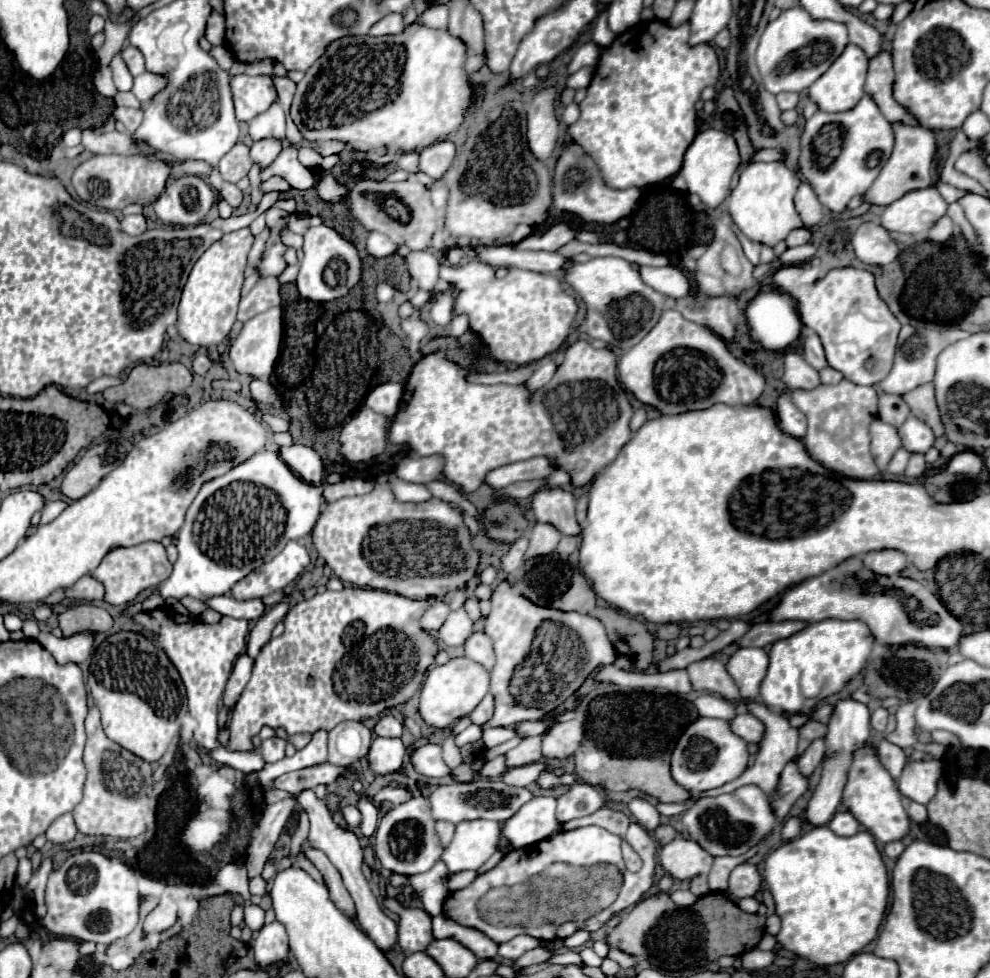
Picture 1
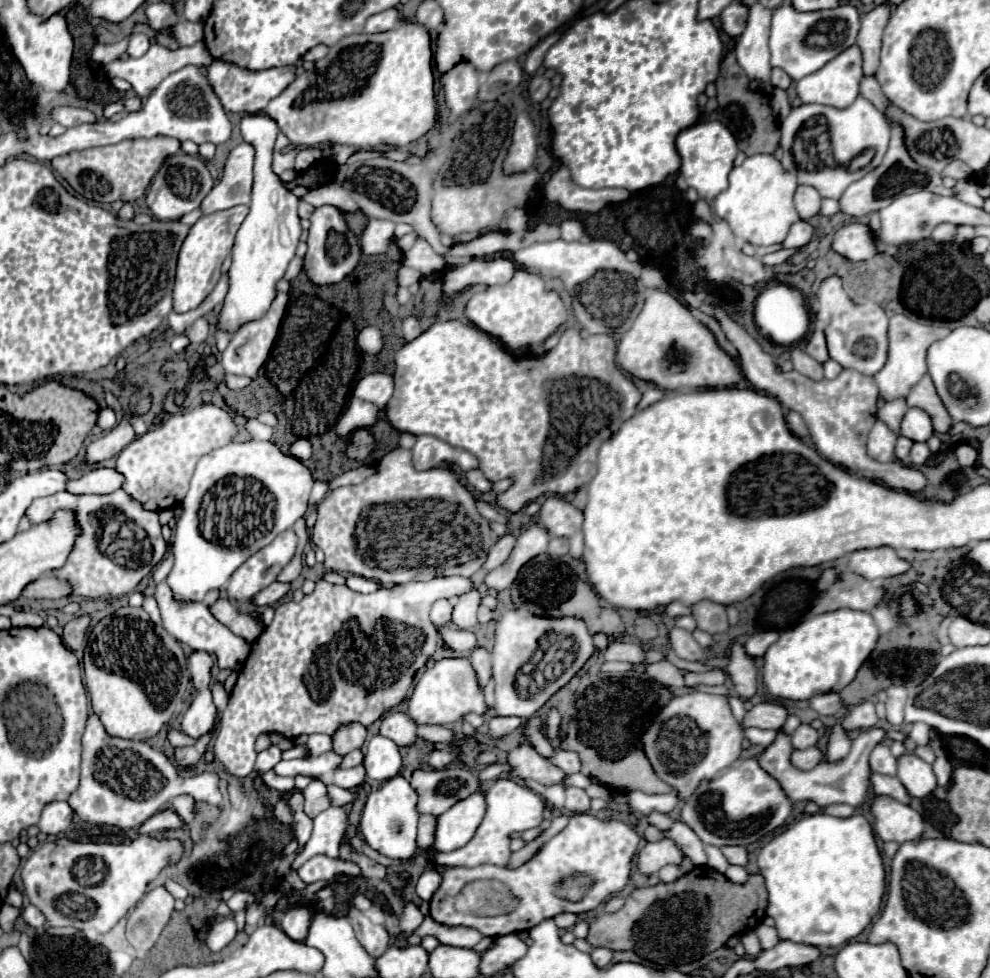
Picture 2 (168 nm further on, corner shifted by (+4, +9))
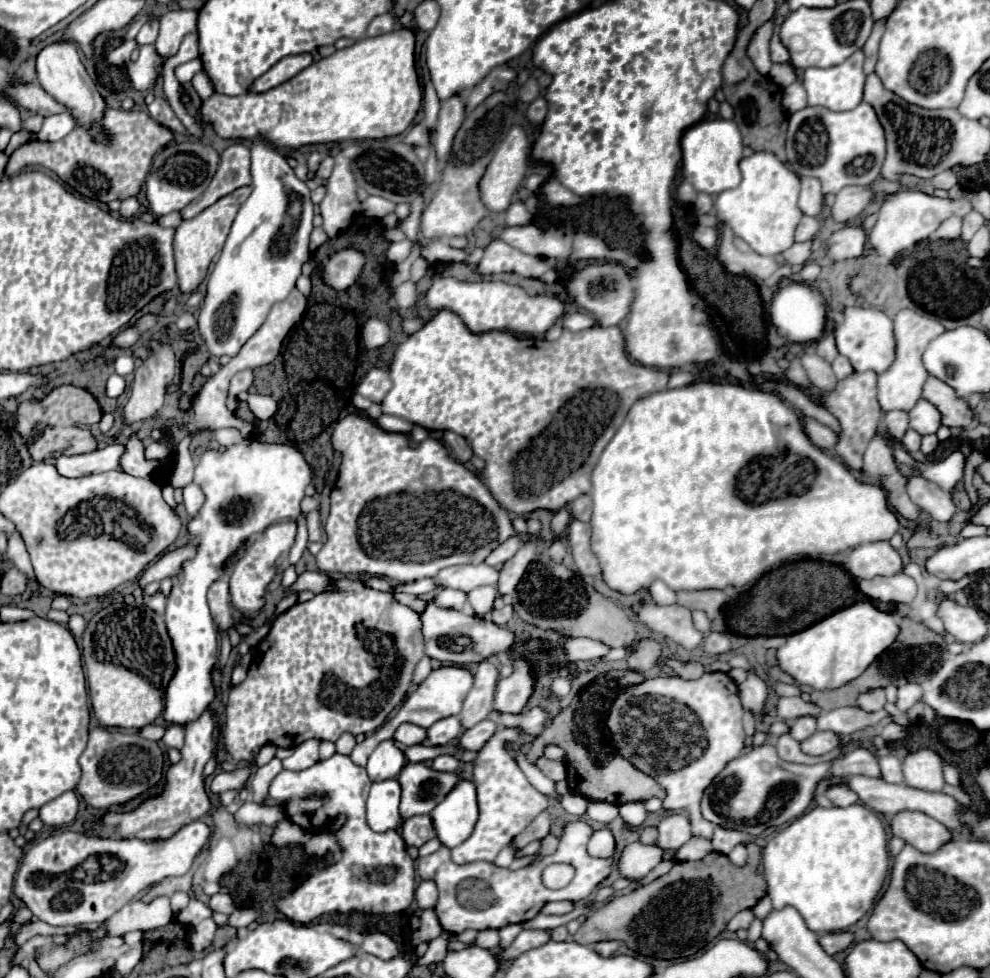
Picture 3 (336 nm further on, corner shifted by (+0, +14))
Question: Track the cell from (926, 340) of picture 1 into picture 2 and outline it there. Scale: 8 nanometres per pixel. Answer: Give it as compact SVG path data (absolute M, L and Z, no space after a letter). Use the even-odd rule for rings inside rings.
M893 315L889 319L889 359L885 367L875 375L875 383L879 387L881 399L897 399L905 397L909 389L927 373L925 355L933 341L943 339L949 333L949 329L943 327L925 327L905 315Z

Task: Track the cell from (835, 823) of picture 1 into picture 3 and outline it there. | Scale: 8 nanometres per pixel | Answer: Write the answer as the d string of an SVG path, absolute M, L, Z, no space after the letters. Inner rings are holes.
M831 784L827 790L825 790L825 796L835 804L835 806L849 806L849 804L855 804L859 802L859 796L845 784Z

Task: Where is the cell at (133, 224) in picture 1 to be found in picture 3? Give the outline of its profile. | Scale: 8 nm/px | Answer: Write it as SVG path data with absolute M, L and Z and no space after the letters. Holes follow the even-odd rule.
M137 198L123 200L121 208L119 208L119 214L123 218L135 218L135 216L139 216L139 202L137 202Z

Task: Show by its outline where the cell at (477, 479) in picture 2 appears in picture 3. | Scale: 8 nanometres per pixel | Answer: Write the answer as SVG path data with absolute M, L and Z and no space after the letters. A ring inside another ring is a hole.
M445 430L443 432L443 442L451 448L451 452L457 456L457 460L461 460L461 462L467 462L469 458L471 458L471 448L469 448L469 444L465 442L465 438L463 436L459 436L459 434L455 434L455 432L449 432L449 430Z

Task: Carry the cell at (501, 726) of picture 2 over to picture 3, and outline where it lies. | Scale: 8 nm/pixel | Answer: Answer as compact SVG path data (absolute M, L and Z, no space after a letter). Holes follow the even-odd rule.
M481 720L481 724L475 724L473 728L469 728L469 730L465 730L463 734L461 734L461 738L459 738L459 748L461 750L479 750L489 738L491 738L491 734L495 732L495 728L497 728L497 724L495 722L491 722L491 720Z

